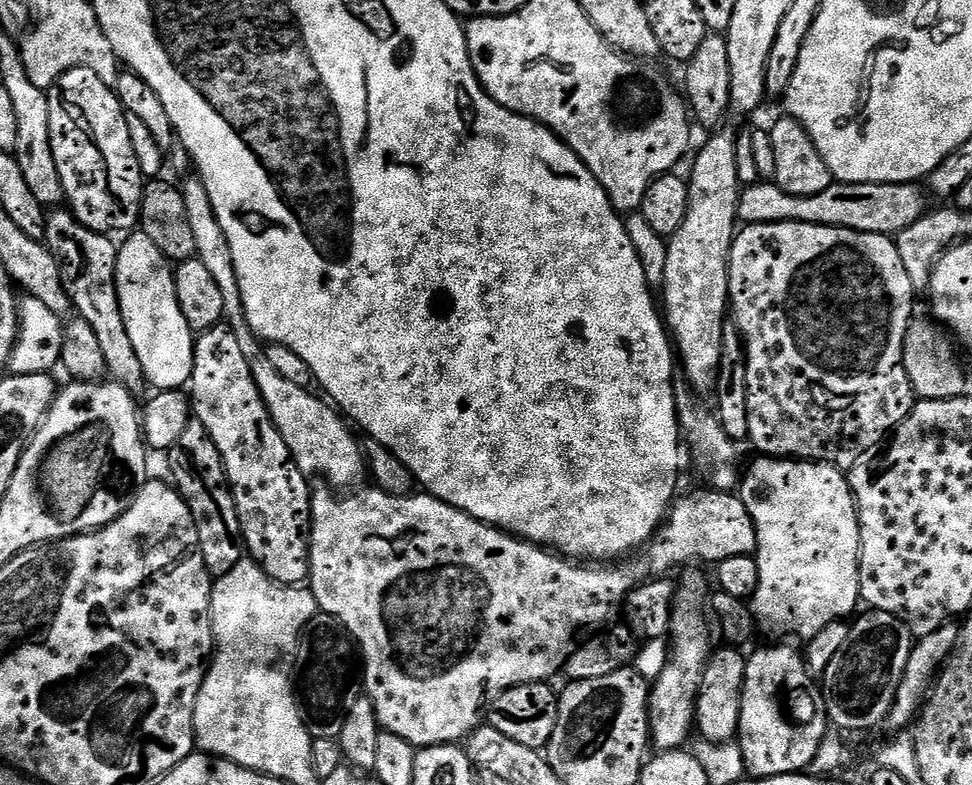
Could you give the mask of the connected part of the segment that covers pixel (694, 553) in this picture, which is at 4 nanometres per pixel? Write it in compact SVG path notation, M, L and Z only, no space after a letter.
M368 486L365 492L352 490L347 494L337 494L331 487L320 487L324 488L317 487L312 494L312 525L310 526L310 554L308 555L310 570L306 581L307 587L314 594L317 609L323 615L331 616L333 620L338 621L352 637L362 657L362 684L364 680L365 686L368 687L367 699L371 700L378 714L381 729L410 742L417 750L434 748L439 744L459 745L467 741L468 737L485 723L486 713L497 698L505 696L512 688L523 684L543 684L551 681L553 679L551 676L559 668L561 671L567 665L568 654L573 647L572 639L575 638L576 632L590 627L591 624L600 624L603 620L610 619L612 611L615 608L617 611L623 605L624 599L637 588L638 582L648 577L663 577L671 573L668 571L675 564L688 564L691 560L700 559L705 560L709 566L715 566L726 558L753 555L756 550L754 522L739 495L731 492L707 490L708 492L702 493L700 497L682 497L681 495L671 505L664 523L656 529L655 536L643 549L640 555L644 556L637 555L631 562L616 562L611 566L589 566L584 562L573 562L541 545L529 544L527 540L513 536L511 532L506 532L503 528L493 528L490 524L483 524L478 518L442 502L431 494L395 496L386 494L375 486Z

